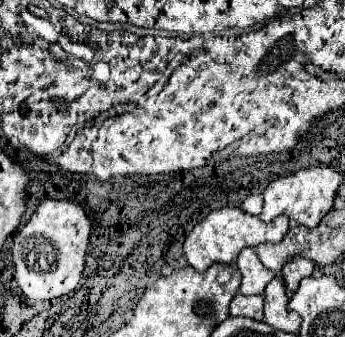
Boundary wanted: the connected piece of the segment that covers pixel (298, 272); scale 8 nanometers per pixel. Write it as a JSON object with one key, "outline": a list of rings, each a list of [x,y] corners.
{"outline":[[[294,258],[294,260],[286,262],[286,266],[282,268],[282,276],[286,280],[286,288],[290,292],[296,292],[300,280],[306,278],[306,276],[312,276],[314,268],[316,268],[316,264],[312,260],[308,260],[308,258]]]}

